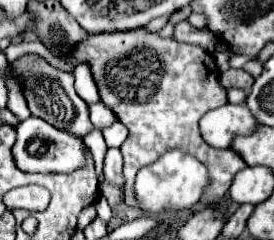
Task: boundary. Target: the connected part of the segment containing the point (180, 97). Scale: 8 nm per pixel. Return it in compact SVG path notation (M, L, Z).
M133 29L133 31L113 31L113 33L91 33L87 39L79 41L67 55L65 61L71 67L77 67L81 63L87 63L91 67L91 75L97 83L101 101L117 115L117 119L129 129L129 137L127 141L121 145L121 153L123 153L123 177L125 177L125 203L129 207L137 207L137 199L135 199L135 191L133 191L133 183L135 183L135 175L141 167L153 163L155 159L161 157L161 153L165 153L169 147L181 147L193 155L197 155L197 159L201 159L207 169L209 169L209 187L205 189L203 195L203 205L215 205L223 199L223 195L229 191L231 181L235 177L237 171L241 171L247 163L243 161L243 157L237 151L227 151L227 149L215 149L211 145L207 145L201 137L199 131L199 119L215 109L227 103L227 93L219 81L219 69L215 59L211 57L211 53L207 53L203 47L199 45L189 45L189 43L181 43L175 41L173 37L161 37L159 33L151 33L147 29Z

